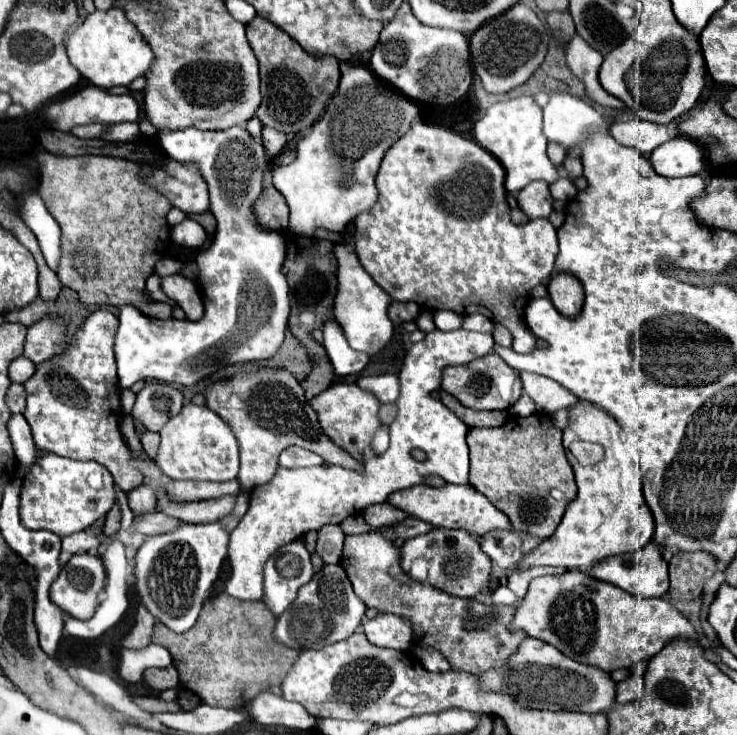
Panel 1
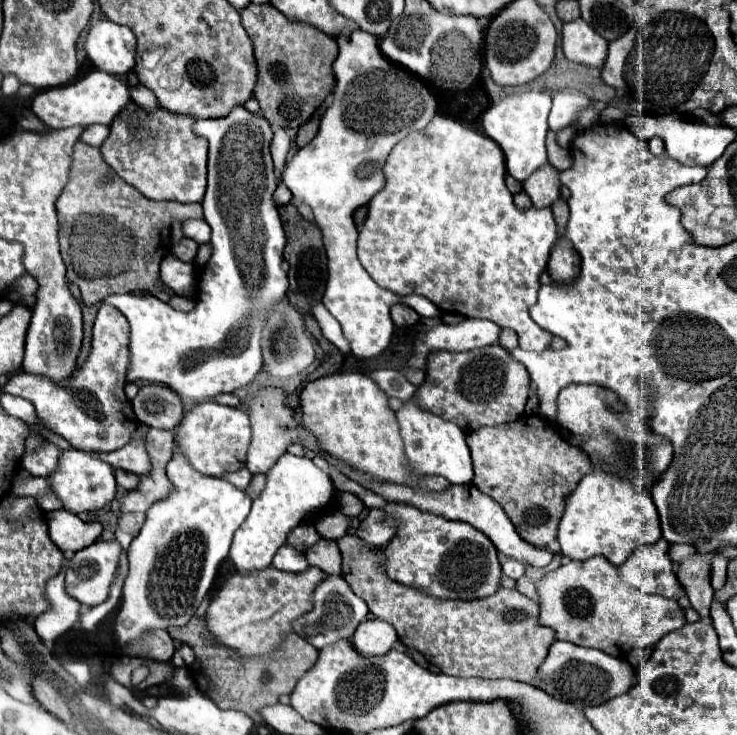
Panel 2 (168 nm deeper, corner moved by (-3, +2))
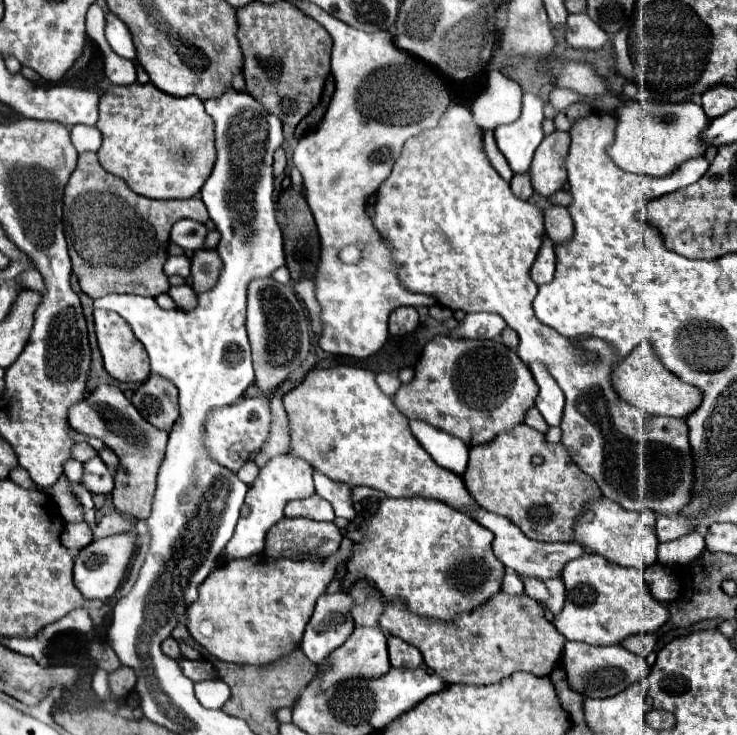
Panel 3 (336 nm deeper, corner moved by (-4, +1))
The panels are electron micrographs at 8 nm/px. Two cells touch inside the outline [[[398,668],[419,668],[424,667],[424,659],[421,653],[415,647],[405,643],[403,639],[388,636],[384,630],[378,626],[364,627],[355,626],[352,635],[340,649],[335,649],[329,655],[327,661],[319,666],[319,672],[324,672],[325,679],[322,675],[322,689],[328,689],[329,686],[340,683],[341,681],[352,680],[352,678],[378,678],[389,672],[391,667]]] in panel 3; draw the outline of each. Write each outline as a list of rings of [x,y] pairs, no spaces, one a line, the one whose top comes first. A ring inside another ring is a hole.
[[[355,626],[345,644],[340,649],[335,649],[327,661],[319,666],[319,672],[323,673],[325,669],[325,679],[323,675],[321,679],[322,689],[328,689],[329,686],[352,678],[378,678],[388,673],[392,665],[389,661],[387,641],[388,634],[378,626]]]
[[[388,636],[387,648],[389,661],[393,667],[413,669],[424,667],[424,659],[420,651],[409,643],[405,643],[403,639]]]

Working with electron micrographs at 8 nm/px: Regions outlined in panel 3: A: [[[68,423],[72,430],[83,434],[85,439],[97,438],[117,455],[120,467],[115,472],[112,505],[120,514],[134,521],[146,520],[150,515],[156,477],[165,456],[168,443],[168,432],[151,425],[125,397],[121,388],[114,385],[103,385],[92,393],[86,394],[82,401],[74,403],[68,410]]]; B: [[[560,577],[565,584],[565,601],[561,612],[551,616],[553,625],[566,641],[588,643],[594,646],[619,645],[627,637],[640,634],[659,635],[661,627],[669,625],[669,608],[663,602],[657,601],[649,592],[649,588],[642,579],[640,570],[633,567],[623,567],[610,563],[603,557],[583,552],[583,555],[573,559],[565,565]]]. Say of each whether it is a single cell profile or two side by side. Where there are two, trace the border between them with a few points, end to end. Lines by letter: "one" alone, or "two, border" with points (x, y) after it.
A: one
B: one

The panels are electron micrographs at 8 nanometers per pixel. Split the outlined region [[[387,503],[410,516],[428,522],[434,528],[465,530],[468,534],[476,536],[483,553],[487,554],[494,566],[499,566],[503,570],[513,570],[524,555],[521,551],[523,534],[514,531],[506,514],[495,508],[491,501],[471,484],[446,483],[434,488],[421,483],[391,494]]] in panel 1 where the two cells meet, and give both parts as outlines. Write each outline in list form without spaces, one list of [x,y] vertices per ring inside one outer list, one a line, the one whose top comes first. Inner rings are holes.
[[[421,483],[391,494],[387,503],[410,516],[428,522],[434,528],[465,530],[476,538],[484,536],[487,531],[493,529],[512,529],[506,514],[495,508],[491,501],[484,494],[475,490],[471,484],[446,483],[444,486],[434,488]]]
[[[493,529],[477,539],[494,566],[513,570],[524,555],[521,551],[522,535],[514,529]]]

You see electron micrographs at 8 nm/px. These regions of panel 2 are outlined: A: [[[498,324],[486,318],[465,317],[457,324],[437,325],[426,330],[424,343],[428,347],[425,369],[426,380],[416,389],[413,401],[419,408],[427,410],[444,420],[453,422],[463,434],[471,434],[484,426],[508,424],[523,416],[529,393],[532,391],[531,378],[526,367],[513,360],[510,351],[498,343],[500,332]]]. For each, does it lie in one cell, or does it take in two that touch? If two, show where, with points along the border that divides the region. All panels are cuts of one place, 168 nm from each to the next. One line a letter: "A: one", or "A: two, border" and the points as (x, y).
A: two, border (497, 343), (464, 351), (437, 350), (428, 354)

